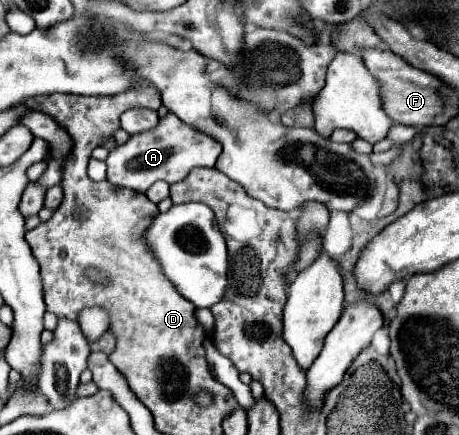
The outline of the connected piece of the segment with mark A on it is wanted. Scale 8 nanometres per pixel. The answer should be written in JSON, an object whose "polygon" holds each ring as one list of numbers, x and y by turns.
{"polygon":[[167,114,159,120,155,130,141,132,129,138,127,144,117,146,107,156,107,180,121,188,131,188,135,192,147,192,157,180,175,184,185,180,187,174,197,166,213,168,217,156,221,154,221,144,211,136,185,126,175,114]]}

